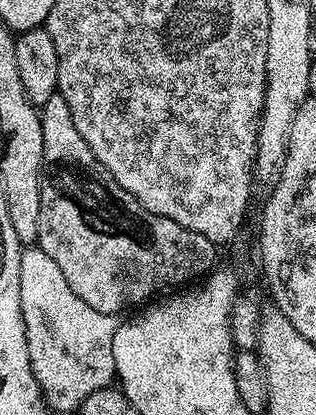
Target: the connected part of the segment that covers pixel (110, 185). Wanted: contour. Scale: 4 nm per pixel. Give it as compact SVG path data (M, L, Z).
M56 94L52 98L48 98L48 102L41 104L40 115L44 130L44 158L42 159L42 185L40 186L40 234L36 244L37 247L44 250L44 254L48 254L48 258L52 258L52 262L56 262L56 266L60 266L60 274L64 274L64 278L68 278L68 286L72 286L72 290L76 290L76 294L80 294L80 298L84 298L84 302L88 302L88 306L92 306L92 310L122 314L129 304L139 303L138 305L141 305L167 290L181 289L183 286L189 285L186 284L189 280L196 279L195 281L197 281L215 267L216 245L208 238L204 238L204 234L196 234L196 230L188 230L184 226L180 226L180 222L172 222L172 218L152 214L135 196L128 194L128 190L124 190L124 186L120 186L120 182L116 182L116 178L112 178L112 174L108 174L108 170L102 165L100 158L96 158L96 154L92 154L88 142L84 142L84 138L80 138L80 130L76 130L76 122L72 122L72 110L68 110L68 102L64 102L62 96Z

